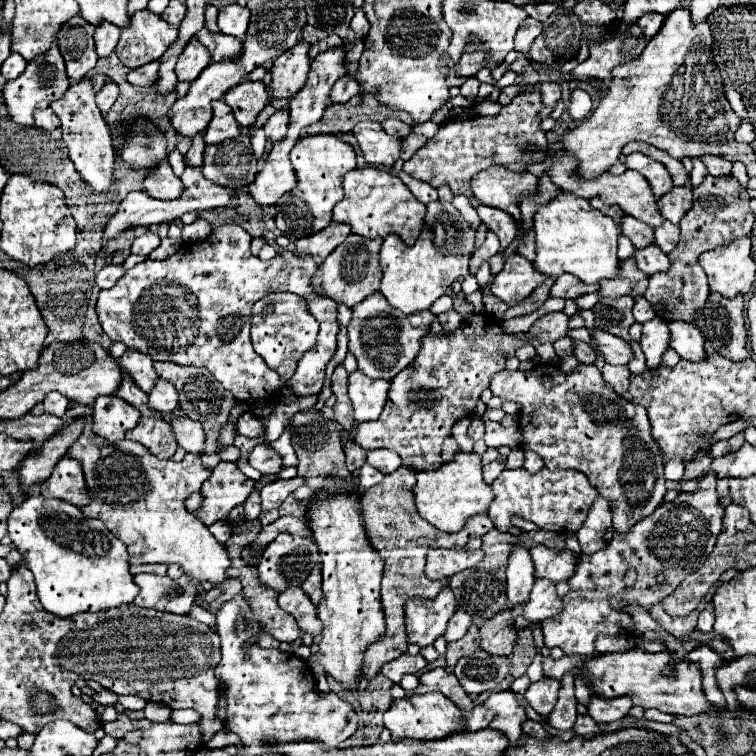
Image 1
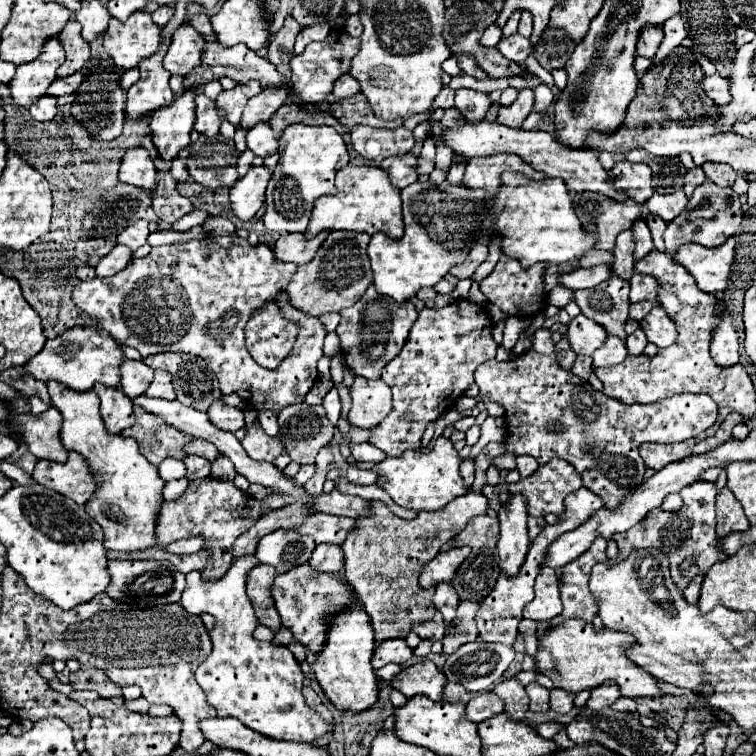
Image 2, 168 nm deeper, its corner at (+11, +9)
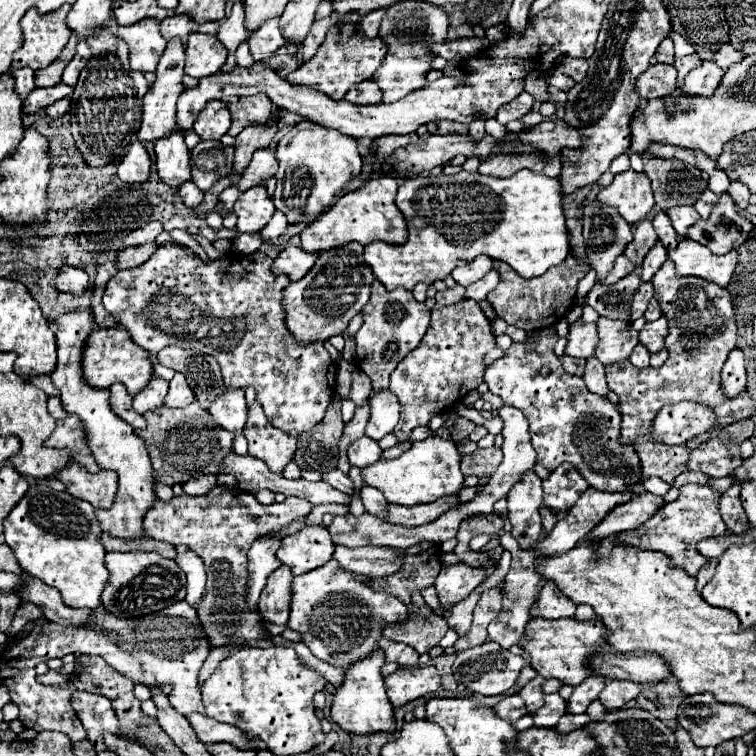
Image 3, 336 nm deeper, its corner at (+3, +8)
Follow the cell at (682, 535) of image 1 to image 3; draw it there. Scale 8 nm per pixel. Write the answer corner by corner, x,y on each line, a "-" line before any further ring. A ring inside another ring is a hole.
686,484
680,488
678,500
664,504
664,508
660,508
640,528
626,530
626,532
604,538
596,548
596,556
600,556
600,558
608,556
616,544
626,544
626,546
632,546
638,550
660,550
660,552
668,554
676,566
684,568
688,572
688,576
696,576
698,570
704,564
708,564
708,558
698,552
696,544
704,538
726,534
726,524
718,512
718,500
720,500
720,494
714,488
700,486
700,484

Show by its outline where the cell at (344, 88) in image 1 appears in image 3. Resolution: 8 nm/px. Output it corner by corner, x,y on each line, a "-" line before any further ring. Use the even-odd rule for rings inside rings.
364,80
356,84
356,88
348,90
344,96
352,104
378,104
380,102
380,88
374,80

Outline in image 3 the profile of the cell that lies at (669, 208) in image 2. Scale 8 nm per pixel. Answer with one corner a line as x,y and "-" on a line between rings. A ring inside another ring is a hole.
674,206
666,210
666,216
672,220
674,230
680,236
686,236
686,230
700,218
698,212
694,210
694,206

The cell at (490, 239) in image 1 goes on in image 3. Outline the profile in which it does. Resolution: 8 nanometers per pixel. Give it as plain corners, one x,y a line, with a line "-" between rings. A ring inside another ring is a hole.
478,256
476,260
454,268
454,270
452,270
452,278
454,278
458,284
468,286
468,284
480,280
488,270
492,270
492,262
494,262
494,260
492,260
490,256

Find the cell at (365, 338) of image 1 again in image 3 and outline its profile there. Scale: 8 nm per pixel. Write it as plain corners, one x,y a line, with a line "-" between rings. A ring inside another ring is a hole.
378,280
372,282
372,294
368,304
362,308
362,326
356,332
356,362
362,372
366,372
372,380
372,390
388,388
388,376
396,368
396,364
414,350
422,336
426,334
426,328
430,324
430,310
416,302
412,292
404,288
386,290

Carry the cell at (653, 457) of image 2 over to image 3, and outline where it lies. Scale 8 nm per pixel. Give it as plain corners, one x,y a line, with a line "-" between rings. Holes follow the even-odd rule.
666,260
662,264
662,268
654,274
652,278
654,284
654,298
660,302
662,312
670,324
670,334
666,340
666,350
670,352
666,364
662,364
660,368
634,368
628,360
620,362
620,364
610,364
606,366
606,378
608,378
608,386
612,392
618,394
620,402
620,414
622,414
622,436
620,440
626,444
634,444
638,456
640,456
640,464
642,464
642,476
658,476
664,482
672,484
674,478
682,472
688,470
688,456
690,452
698,446
698,440
706,440
706,438
696,438
688,444
682,446
666,446
666,444
656,444
650,438
650,426
652,420
656,416
656,412
668,404
668,402
680,402
680,400
696,400
696,402
706,402
708,406
712,406
718,412
718,432
742,418
748,418
754,414
753,401
745,390
736,398
728,398
722,390
720,384
720,368
726,360
726,354
736,346
736,318
734,318
734,306
730,300
730,294
726,288
720,288
716,284
708,284
706,280
700,280
696,276
678,276
676,274
676,266
672,264
672,260

